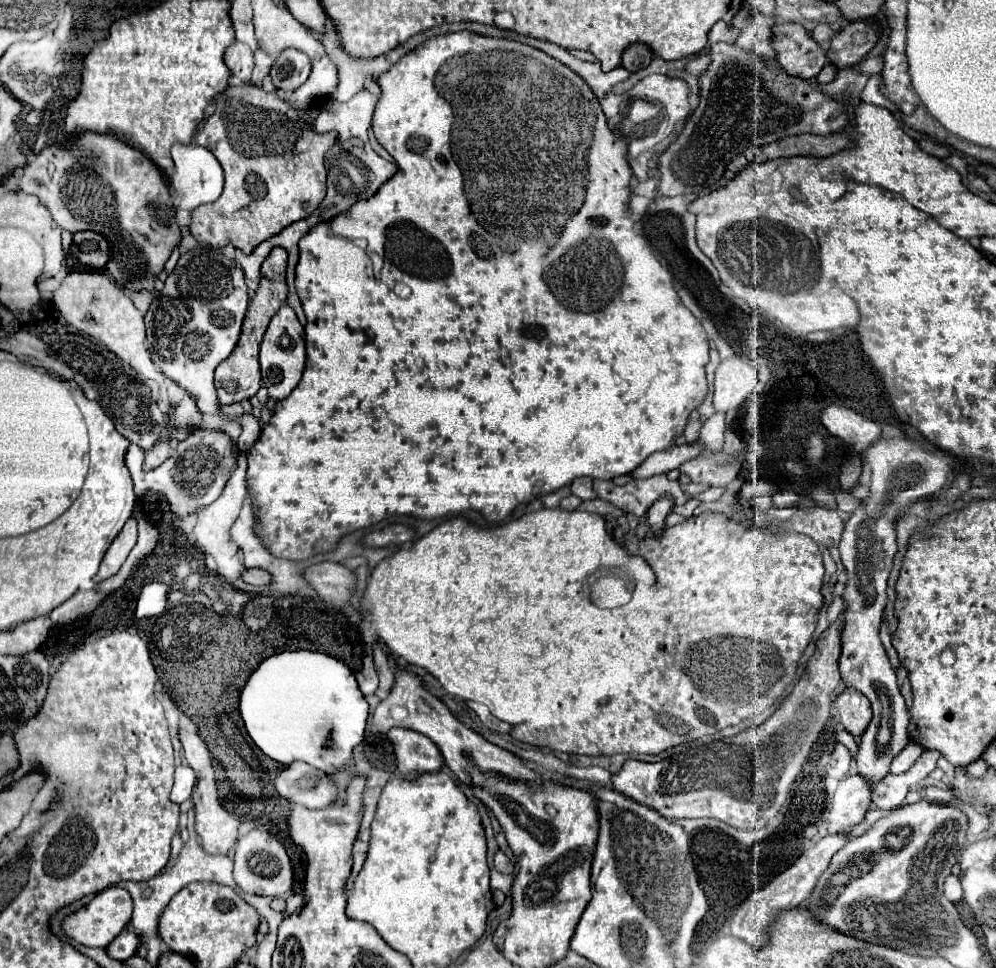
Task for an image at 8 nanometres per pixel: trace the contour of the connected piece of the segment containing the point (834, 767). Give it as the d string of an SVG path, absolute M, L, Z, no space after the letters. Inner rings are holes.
M837 744L833 754L831 754L831 760L829 760L829 766L827 766L827 774L831 778L845 778L847 772L849 772L849 766L851 766L851 752L843 746L843 744Z

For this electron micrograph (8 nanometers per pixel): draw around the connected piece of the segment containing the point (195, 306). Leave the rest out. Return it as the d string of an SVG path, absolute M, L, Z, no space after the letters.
M197 246L195 250L189 250L181 256L177 268L167 276L163 290L155 296L149 312L145 314L147 346L151 350L151 358L155 366L159 366L159 370L167 378L175 380L183 390L187 390L197 400L201 412L215 414L219 410L219 402L213 386L213 372L237 346L247 304L249 304L249 296L247 296L245 276L243 270L235 264L235 260L223 256L219 248Z

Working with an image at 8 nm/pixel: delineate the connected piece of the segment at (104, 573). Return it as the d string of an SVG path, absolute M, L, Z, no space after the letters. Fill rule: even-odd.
M129 518L127 524L123 526L123 530L119 532L119 536L109 546L109 550L107 550L103 562L101 562L101 568L99 568L99 572L95 574L93 580L99 584L99 582L107 580L109 576L113 576L123 566L123 562L127 560L135 542L137 542L137 520Z

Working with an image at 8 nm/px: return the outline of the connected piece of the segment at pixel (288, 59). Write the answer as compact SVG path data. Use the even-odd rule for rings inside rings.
M285 48L271 66L271 78L275 88L285 92L297 90L309 78L309 74L311 74L309 56L295 48Z

